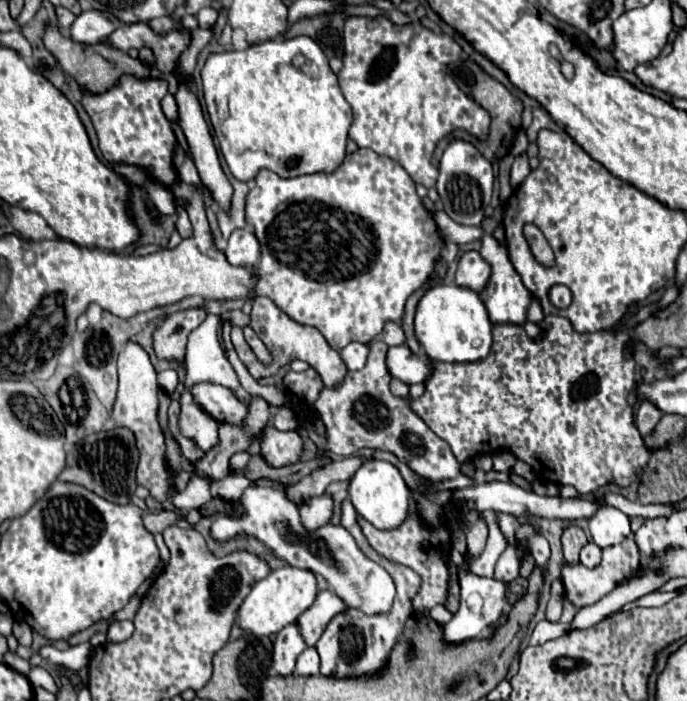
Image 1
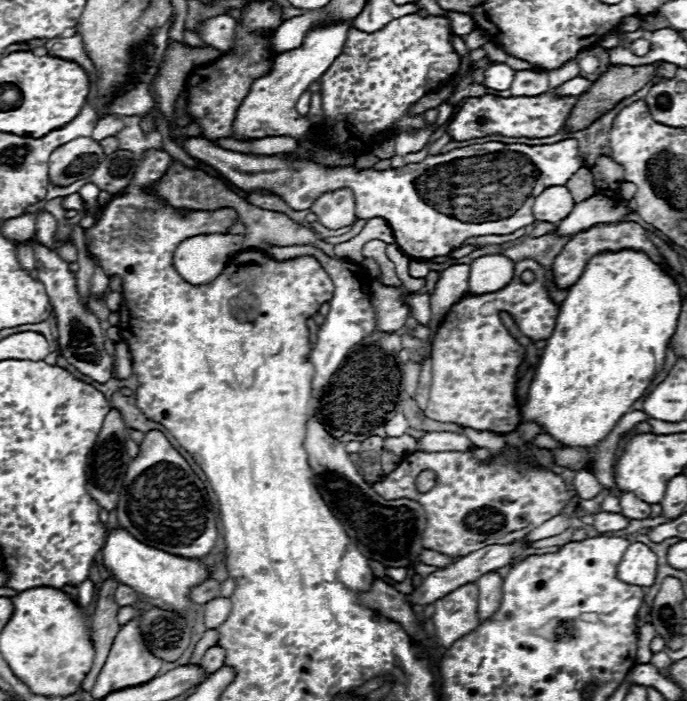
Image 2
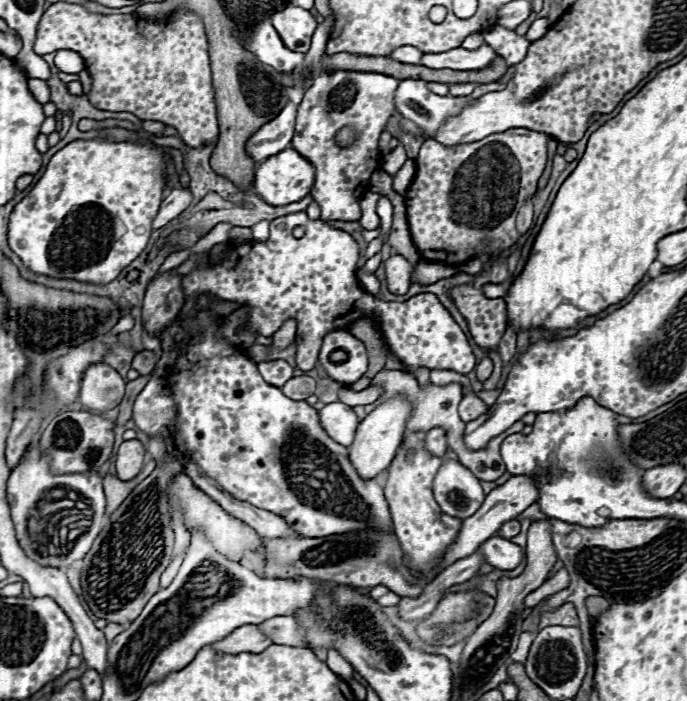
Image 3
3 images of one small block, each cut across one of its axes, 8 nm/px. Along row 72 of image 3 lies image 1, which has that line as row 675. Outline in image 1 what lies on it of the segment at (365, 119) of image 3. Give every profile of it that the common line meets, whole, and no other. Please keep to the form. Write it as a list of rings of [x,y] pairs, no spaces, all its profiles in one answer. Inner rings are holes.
[[[346,498],[342,502],[342,516],[340,516],[340,524],[354,536],[358,548],[372,558],[374,562],[378,562],[394,580],[396,584],[396,598],[394,598],[394,608],[388,614],[376,614],[376,616],[364,616],[360,610],[348,608],[346,612],[338,614],[332,618],[332,622],[326,626],[324,634],[320,636],[320,640],[316,642],[316,650],[320,654],[320,674],[322,676],[334,676],[334,678],[358,678],[358,676],[374,676],[380,674],[384,670],[384,664],[388,662],[388,654],[394,648],[398,636],[404,630],[404,622],[412,616],[412,598],[416,596],[418,588],[420,588],[420,576],[402,564],[390,562],[384,556],[380,556],[366,540],[366,536],[362,534],[358,522],[356,522],[356,510],[350,504],[350,500]]]

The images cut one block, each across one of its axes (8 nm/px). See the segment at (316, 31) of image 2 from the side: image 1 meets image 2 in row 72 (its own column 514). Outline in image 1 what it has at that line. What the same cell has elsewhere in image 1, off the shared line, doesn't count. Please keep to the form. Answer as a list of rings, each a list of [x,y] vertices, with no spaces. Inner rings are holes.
[[[490,234],[482,236],[482,248],[480,248],[480,256],[490,264],[492,274],[490,280],[486,284],[486,288],[480,294],[480,300],[484,302],[490,320],[494,324],[524,324],[526,322],[526,310],[532,302],[530,292],[526,292],[526,286],[522,284],[522,278],[518,276],[516,268],[510,264],[510,256],[506,252],[506,248],[502,244],[498,244]]]

